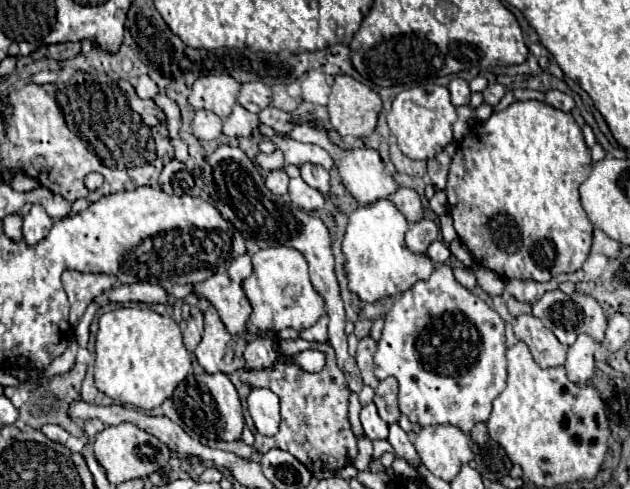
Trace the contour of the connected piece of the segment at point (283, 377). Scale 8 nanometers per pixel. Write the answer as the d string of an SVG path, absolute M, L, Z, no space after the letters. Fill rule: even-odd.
M280 340L280 350L284 358L294 358L296 354L304 350L320 350L326 354L324 370L320 372L306 372L296 364L280 364L272 370L260 370L260 372L248 372L248 370L236 370L230 378L236 386L242 406L244 406L244 418L246 426L252 430L256 442L254 448L264 454L270 448L280 448L296 456L308 470L340 470L354 462L358 448L356 448L356 436L352 432L352 426L348 422L348 398L350 388L346 384L344 372L336 366L336 356L330 344L318 344L318 342L306 342L306 340ZM254 388L268 388L280 398L280 432L272 438L260 434L246 410L246 398L250 390Z

